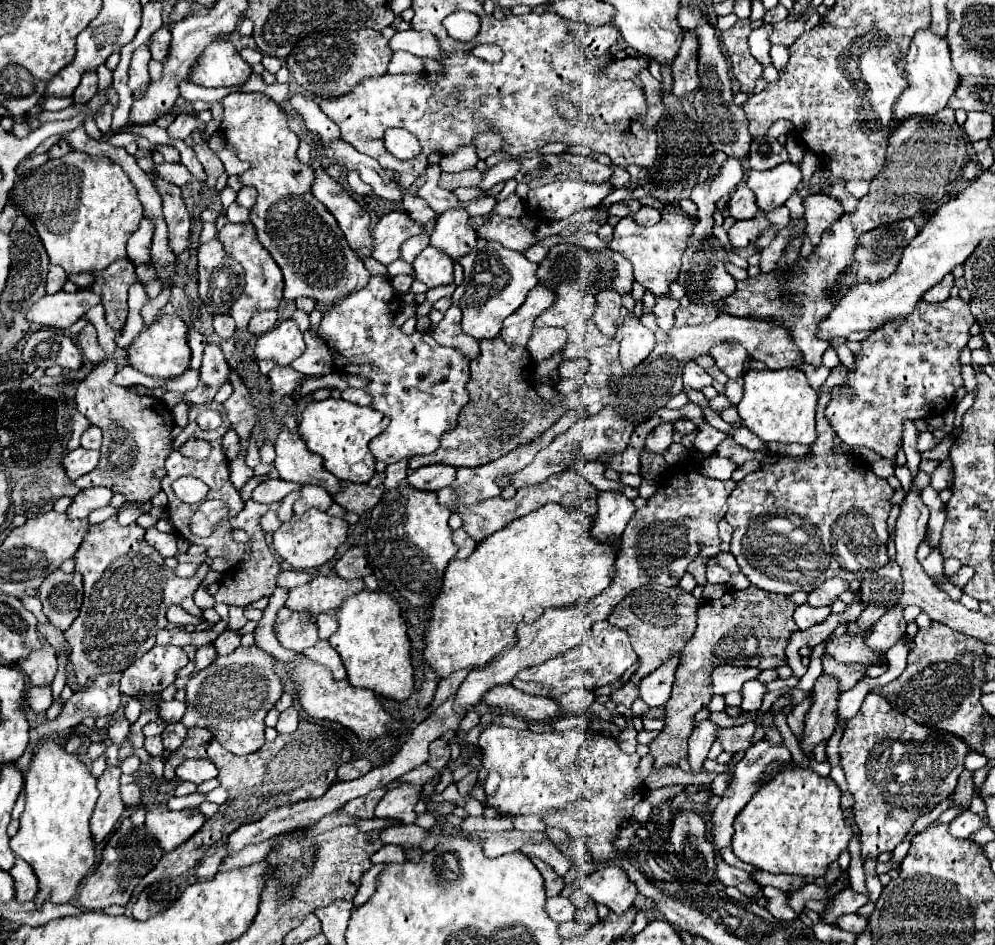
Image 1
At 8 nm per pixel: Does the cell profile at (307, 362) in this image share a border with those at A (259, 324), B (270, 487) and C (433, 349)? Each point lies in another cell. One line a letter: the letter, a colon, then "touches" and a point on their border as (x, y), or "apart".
A: apart
B: apart
C: touches (327, 349)

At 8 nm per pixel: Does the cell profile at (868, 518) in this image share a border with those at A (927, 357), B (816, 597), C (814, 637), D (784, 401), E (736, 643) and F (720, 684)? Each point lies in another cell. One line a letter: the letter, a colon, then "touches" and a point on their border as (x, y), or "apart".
A: touches (827, 418)
B: touches (829, 580)
C: apart
D: touches (815, 420)
E: touches (767, 591)
F: apart

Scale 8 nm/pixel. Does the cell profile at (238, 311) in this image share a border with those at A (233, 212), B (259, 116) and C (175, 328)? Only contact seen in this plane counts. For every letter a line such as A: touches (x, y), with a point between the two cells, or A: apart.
A: touches (239, 222)
B: touches (271, 256)
C: apart

